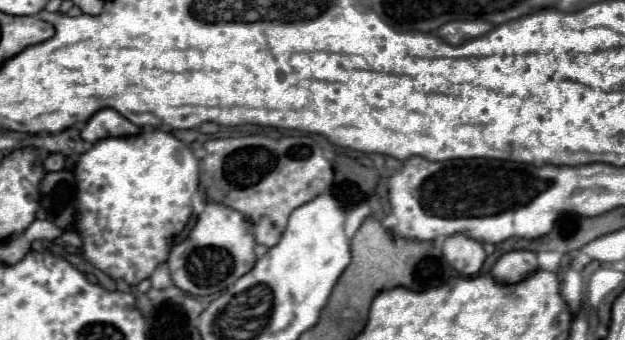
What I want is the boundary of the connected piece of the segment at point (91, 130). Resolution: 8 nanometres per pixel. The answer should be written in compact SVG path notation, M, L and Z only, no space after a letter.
M113 109L97 111L81 129L81 137L89 143L95 143L105 137L133 137L139 133L141 133L141 127L133 125Z

